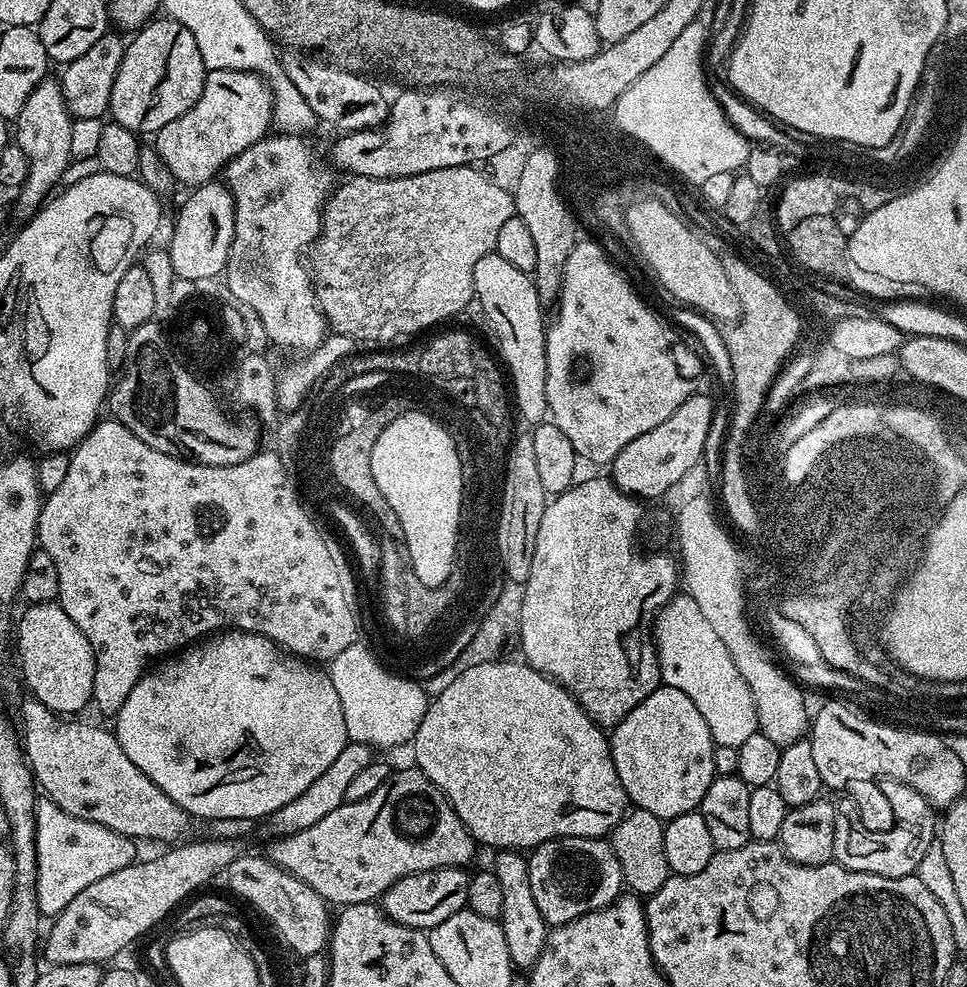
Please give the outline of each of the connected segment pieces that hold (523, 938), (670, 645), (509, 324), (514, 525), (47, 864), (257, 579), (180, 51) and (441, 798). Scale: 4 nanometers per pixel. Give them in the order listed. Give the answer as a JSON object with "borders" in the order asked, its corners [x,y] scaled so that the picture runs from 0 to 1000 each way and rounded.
{"borders":[[[[517,861],[512,867],[511,882],[519,898],[519,926],[516,934],[519,946],[523,946],[523,963],[527,967],[531,982],[549,983],[552,975],[556,975],[556,967],[560,967],[569,937],[560,930],[560,922],[556,922],[556,917],[552,915],[545,870],[534,861]]],[[[703,602],[690,616],[686,616],[676,629],[678,662],[683,672],[683,688],[690,696],[705,699],[726,722],[735,748],[741,757],[764,758],[776,744],[784,741],[782,716],[776,695],[767,687],[755,659],[747,655],[747,646],[738,642],[734,630],[722,618],[722,610],[710,602]]],[[[512,254],[494,261],[494,270],[490,270],[490,290],[491,303],[494,308],[496,304],[496,312],[501,315],[506,330],[513,335],[513,349],[517,352],[518,361],[516,364],[519,369],[521,364],[520,372],[527,386],[533,416],[535,413],[539,424],[547,426],[547,431],[553,432],[567,421],[564,309],[556,302],[556,294],[549,279],[536,274],[536,270],[527,270],[527,265],[523,265],[523,261],[519,261]]],[[[549,441],[535,444],[521,464],[521,499],[517,503],[516,520],[511,540],[517,573],[528,591],[543,592],[548,586],[548,569],[552,569],[552,545],[556,545],[556,529],[560,529],[565,499],[556,480],[555,463]]],[[[49,809],[37,813],[37,864],[39,865],[39,890],[37,905],[42,929],[57,930],[75,910],[85,906],[93,894],[101,894],[101,890],[110,890],[110,886],[118,886],[118,881],[126,881],[139,874],[137,867],[142,856],[137,848],[127,847],[110,837],[101,837],[101,833],[89,833],[89,829],[77,829],[77,825],[68,825],[56,812]]],[[[115,424],[100,426],[99,431],[85,443],[83,449],[73,455],[70,467],[72,476],[68,476],[68,485],[60,492],[60,496],[44,504],[37,546],[40,554],[48,561],[52,561],[52,565],[56,565],[56,573],[60,578],[62,616],[72,622],[77,634],[81,634],[81,638],[89,642],[97,659],[99,678],[95,713],[101,720],[109,721],[112,727],[119,726],[120,722],[126,719],[126,711],[130,711],[134,699],[139,699],[139,695],[154,680],[153,672],[156,669],[164,670],[229,638],[265,640],[290,653],[295,661],[320,671],[342,671],[346,665],[354,663],[354,659],[368,651],[368,626],[361,616],[354,574],[333,550],[331,542],[328,542],[319,527],[315,527],[309,514],[296,515],[294,511],[292,523],[292,513],[277,515],[277,509],[269,509],[269,490],[254,490],[252,468],[246,468],[242,472],[213,472],[203,469],[202,466],[168,460],[159,456],[159,452],[151,452],[147,444],[143,444],[134,436],[130,436],[130,432]]],[[[158,18],[140,33],[138,41],[133,40],[128,47],[126,63],[122,67],[122,75],[118,79],[118,91],[114,91],[112,113],[121,126],[130,128],[130,132],[142,136],[160,136],[172,128],[172,124],[180,124],[180,120],[188,120],[201,103],[209,95],[213,70],[209,63],[209,55],[192,26],[182,20]]],[[[429,776],[418,778],[415,782],[406,781],[383,809],[374,809],[370,813],[358,813],[350,817],[337,829],[325,833],[316,841],[308,841],[308,845],[291,847],[282,850],[275,860],[275,866],[292,881],[304,886],[321,902],[325,902],[343,918],[358,916],[384,916],[392,913],[393,908],[407,894],[417,888],[429,883],[440,883],[450,879],[474,879],[487,876],[488,866],[494,862],[494,856],[488,850],[482,837],[474,829],[474,825],[465,817],[465,813]]]]}

